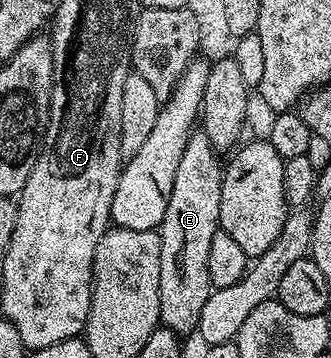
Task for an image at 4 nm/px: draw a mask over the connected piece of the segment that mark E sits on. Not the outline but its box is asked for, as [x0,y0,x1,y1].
[158,129,224,336]

